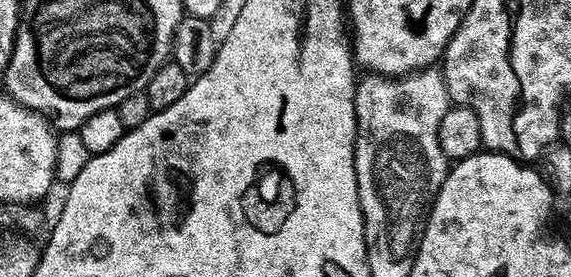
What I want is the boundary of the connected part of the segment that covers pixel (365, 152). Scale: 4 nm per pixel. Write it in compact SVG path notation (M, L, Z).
M438 68L416 70L412 74L404 74L396 78L387 78L385 74L365 75L366 79L359 81L354 88L354 107L356 108L356 136L354 137L354 171L356 178L362 178L358 190L370 190L370 158L374 158L374 150L378 150L378 142L386 138L386 134L414 134L422 146L426 146L426 158L430 158L430 170L434 170L434 182L442 186L448 173L448 160L440 148L438 129L440 120L452 105L449 92L446 91L443 71Z

